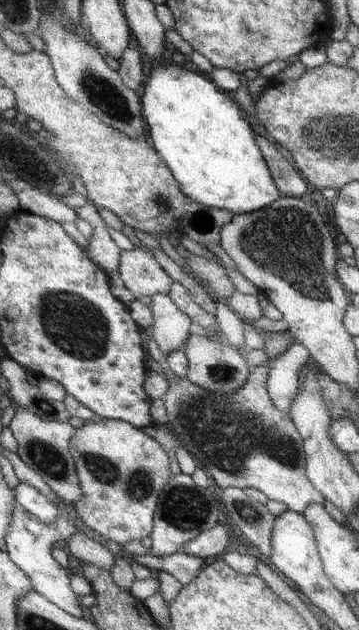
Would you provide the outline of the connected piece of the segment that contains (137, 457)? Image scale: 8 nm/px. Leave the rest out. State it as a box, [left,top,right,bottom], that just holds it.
[70,418,171,548]

